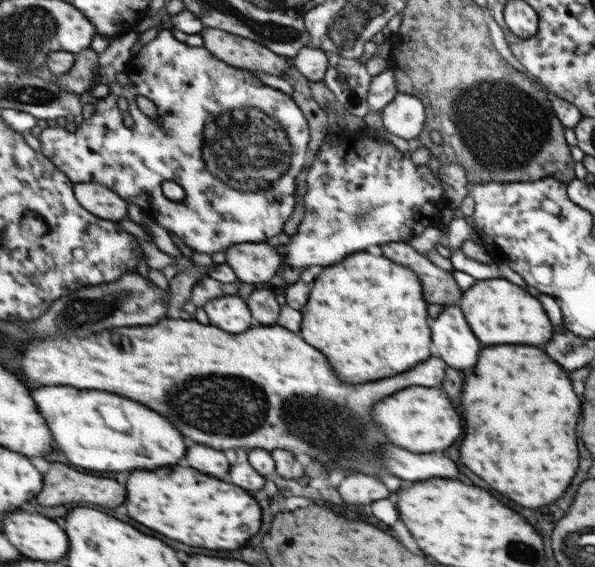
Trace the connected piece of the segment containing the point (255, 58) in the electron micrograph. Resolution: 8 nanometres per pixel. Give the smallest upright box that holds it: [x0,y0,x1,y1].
[198,27,330,178]

